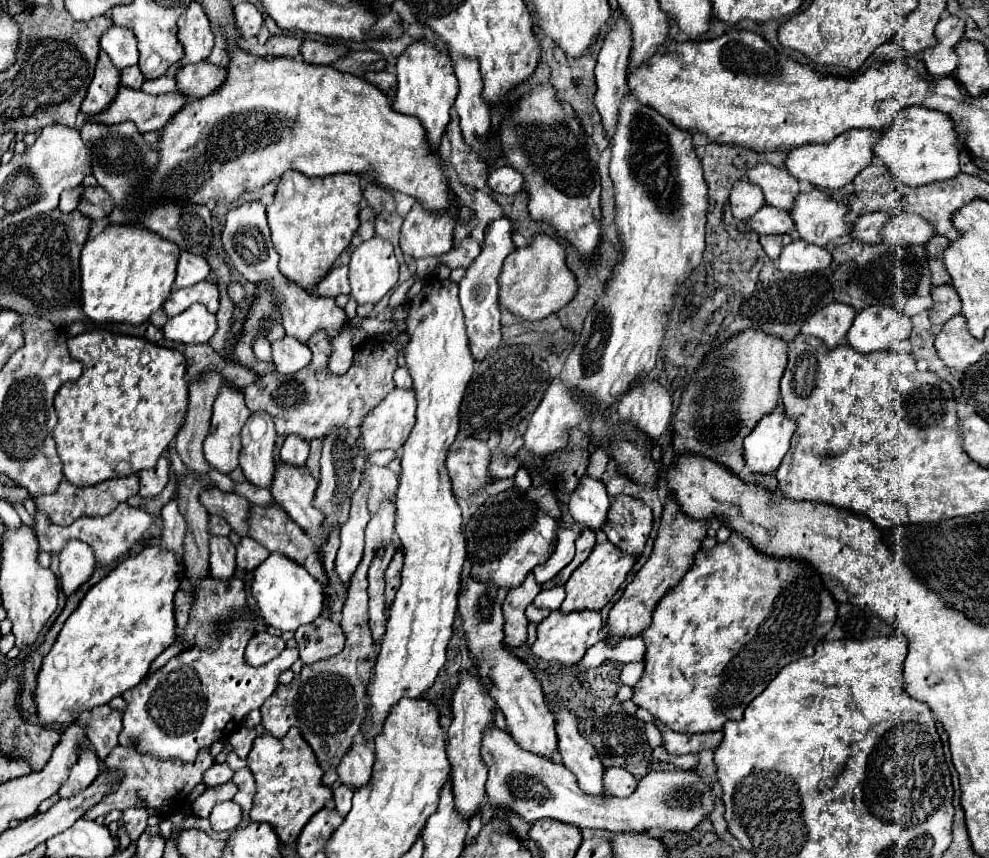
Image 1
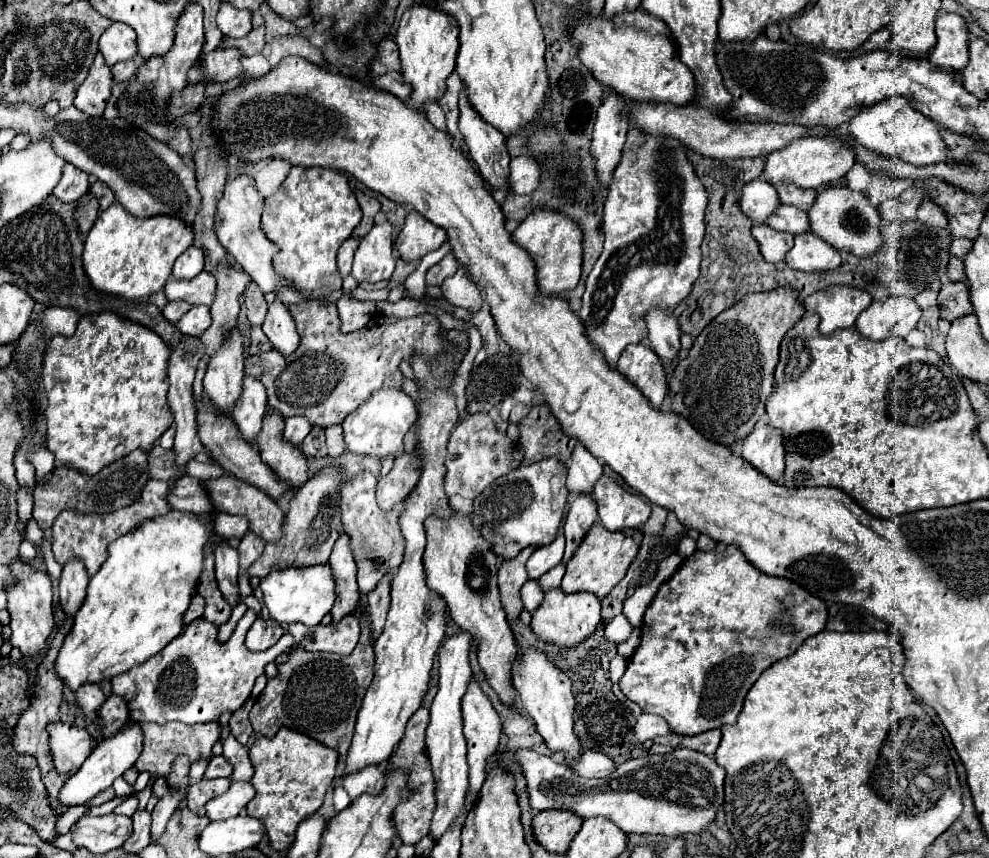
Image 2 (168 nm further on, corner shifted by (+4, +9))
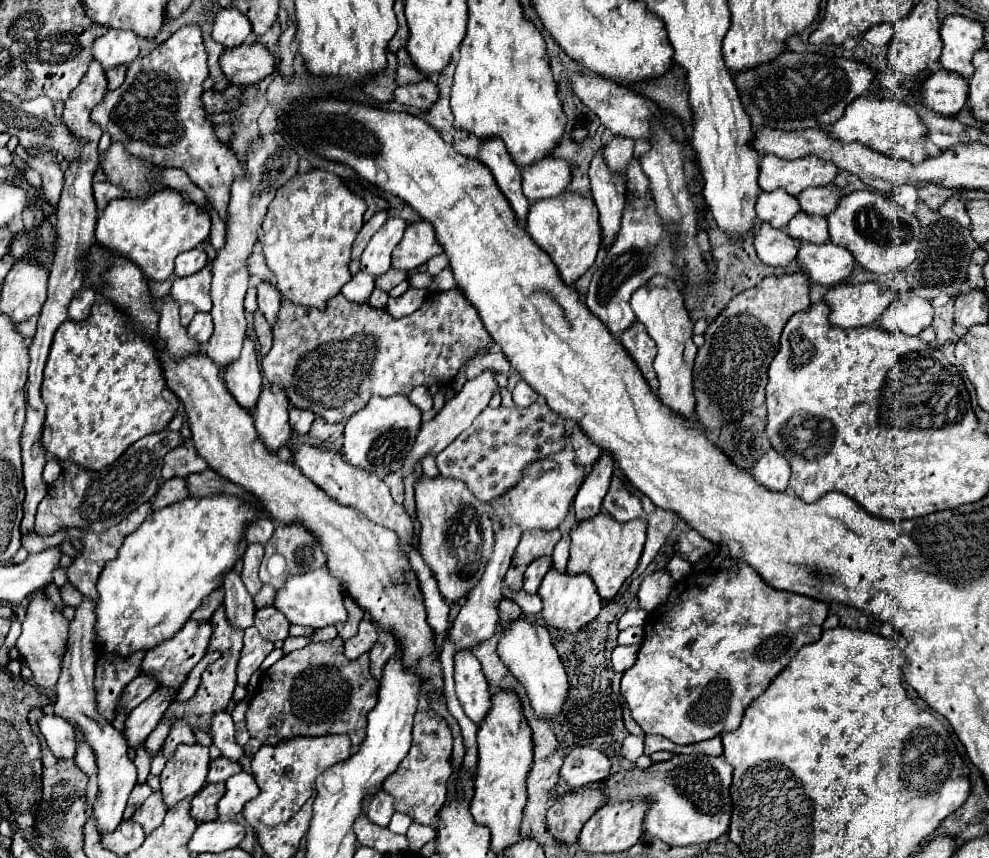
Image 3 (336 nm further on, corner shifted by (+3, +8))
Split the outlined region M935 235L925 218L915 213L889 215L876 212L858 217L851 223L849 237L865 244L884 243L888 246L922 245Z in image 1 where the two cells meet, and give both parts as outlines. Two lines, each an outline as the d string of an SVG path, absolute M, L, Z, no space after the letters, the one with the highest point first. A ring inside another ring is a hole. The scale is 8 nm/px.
M876 212L858 217L851 223L849 237L865 244L881 243L881 229L894 215L885 212Z
M900 212L882 226L881 242L888 246L925 246L934 235L933 227L925 218L915 213Z

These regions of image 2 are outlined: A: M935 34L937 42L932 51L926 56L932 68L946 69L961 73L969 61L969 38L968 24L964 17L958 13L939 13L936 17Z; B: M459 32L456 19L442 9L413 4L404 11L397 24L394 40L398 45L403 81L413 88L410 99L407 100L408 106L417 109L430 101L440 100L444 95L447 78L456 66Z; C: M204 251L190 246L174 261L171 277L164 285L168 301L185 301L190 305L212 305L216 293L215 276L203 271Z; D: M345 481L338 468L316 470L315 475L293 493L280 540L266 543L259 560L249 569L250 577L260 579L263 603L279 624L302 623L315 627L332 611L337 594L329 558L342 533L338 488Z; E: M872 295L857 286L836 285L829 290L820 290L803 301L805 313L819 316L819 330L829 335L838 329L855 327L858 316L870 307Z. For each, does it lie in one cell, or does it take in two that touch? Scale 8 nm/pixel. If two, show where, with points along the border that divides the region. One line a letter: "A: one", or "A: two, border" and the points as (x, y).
A: one
B: one
C: two, border (203, 271), (183, 279), (171, 277)
D: two, border (328, 563), (274, 569), (269, 571), (260, 580)
E: one

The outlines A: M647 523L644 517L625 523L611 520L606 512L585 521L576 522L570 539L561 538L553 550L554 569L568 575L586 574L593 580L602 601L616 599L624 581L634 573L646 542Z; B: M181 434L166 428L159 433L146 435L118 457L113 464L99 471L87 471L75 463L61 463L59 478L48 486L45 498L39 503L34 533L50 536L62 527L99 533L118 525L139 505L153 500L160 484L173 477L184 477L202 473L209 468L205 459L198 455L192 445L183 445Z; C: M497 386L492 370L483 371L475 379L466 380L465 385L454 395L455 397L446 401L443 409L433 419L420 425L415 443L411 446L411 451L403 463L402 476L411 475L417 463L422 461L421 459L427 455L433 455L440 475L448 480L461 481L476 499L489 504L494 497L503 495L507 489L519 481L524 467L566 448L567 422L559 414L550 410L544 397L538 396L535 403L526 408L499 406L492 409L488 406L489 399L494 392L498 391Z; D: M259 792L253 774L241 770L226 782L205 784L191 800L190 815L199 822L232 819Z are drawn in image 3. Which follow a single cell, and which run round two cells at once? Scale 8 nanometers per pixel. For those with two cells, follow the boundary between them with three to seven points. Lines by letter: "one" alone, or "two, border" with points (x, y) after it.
A: two, border (570, 539), (569, 555), (566, 571)
B: two, border (182, 444), (173, 448), (162, 459), (160, 476), (163, 480)
C: two, border (487, 406), (474, 417), (469, 426), (459, 433), (435, 457)
D: two, border (225, 782), (225, 791), (216, 805), (218, 817)

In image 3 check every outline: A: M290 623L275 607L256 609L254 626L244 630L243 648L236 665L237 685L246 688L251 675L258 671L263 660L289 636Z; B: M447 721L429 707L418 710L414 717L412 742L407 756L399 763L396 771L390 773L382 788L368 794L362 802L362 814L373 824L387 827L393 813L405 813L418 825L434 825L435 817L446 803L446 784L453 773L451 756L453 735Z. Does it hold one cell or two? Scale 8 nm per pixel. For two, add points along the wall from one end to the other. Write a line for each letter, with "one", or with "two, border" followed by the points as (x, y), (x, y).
A: two, border (254, 625), (263, 639), (270, 640), (277, 645)
B: two, border (382, 788), (393, 798), (393, 805), (396, 810)

